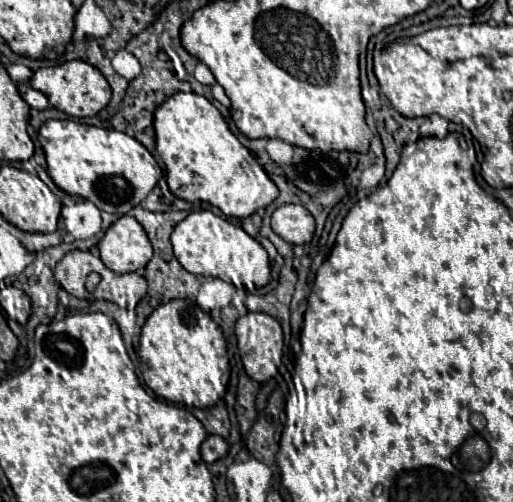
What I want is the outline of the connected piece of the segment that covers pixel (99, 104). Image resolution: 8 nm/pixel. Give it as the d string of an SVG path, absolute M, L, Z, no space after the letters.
M82 59L66 61L58 67L42 67L32 75L30 85L34 89L42 91L44 95L48 95L50 105L54 105L56 109L60 109L72 117L92 117L92 115L100 113L112 97L110 85L102 77L102 73L98 73L98 69L94 69L94 65L90 65Z

